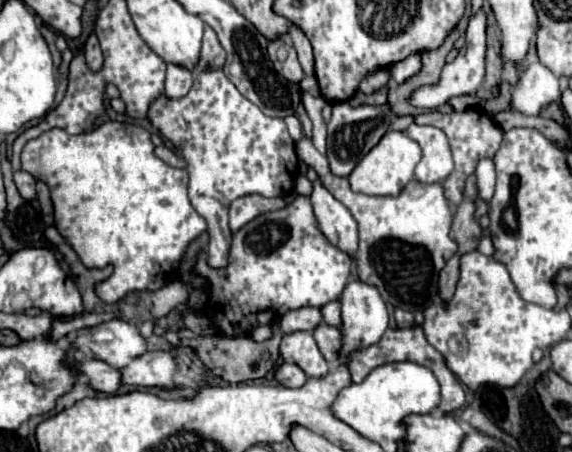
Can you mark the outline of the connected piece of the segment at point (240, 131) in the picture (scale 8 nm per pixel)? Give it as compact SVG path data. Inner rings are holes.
M205 27L203 35L203 47L197 65L193 67L193 87L191 91L181 99L169 99L165 93L161 93L151 105L147 119L159 133L169 139L175 149L181 153L181 157L187 163L189 173L189 201L195 207L195 211L207 221L209 231L209 265L211 267L223 267L227 263L229 247L231 247L231 231L227 225L227 209L231 201L245 197L245 195L263 195L263 197L285 197L293 191L295 179L299 175L299 159L295 153L295 143L279 117L267 117L257 105L253 105L249 99L245 99L237 87L225 77L223 63L225 63L225 49L221 47L215 31L211 27ZM207 65L213 65L215 71L205 71Z

